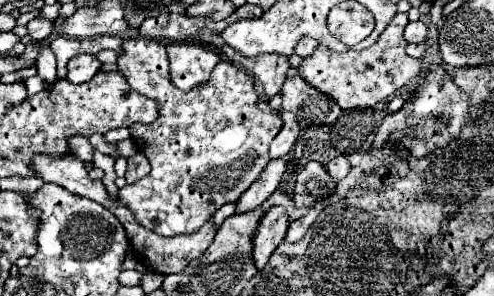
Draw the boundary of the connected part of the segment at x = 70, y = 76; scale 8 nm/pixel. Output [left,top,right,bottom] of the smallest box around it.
[67,55,101,83]

